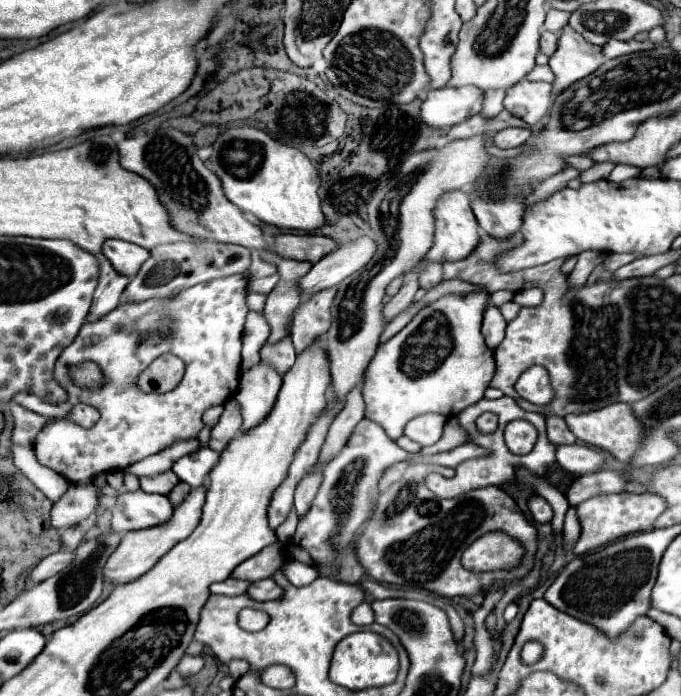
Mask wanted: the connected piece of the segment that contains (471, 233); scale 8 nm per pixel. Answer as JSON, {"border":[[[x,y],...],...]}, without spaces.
{"border":[[[456,190],[456,192],[448,192],[448,196],[442,196],[436,202],[436,212],[432,212],[436,216],[436,232],[434,232],[434,244],[428,252],[428,260],[432,262],[446,262],[446,260],[460,260],[464,256],[468,256],[476,244],[478,244],[478,222],[472,214],[470,208],[470,194],[464,190]]]}

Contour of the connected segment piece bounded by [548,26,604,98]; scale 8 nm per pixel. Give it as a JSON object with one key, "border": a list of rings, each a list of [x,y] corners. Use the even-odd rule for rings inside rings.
{"border":[[[566,26],[560,32],[558,50],[550,56],[548,62],[556,76],[552,82],[552,98],[556,98],[564,88],[572,86],[576,80],[596,72],[600,64],[604,64],[602,48],[586,42],[578,32]]]}

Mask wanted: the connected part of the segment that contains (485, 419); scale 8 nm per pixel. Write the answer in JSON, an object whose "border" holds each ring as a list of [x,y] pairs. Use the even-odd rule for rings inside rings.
{"border":[[[482,414],[478,420],[476,420],[476,428],[482,432],[482,434],[492,434],[496,430],[498,422],[494,418],[494,414]]]}

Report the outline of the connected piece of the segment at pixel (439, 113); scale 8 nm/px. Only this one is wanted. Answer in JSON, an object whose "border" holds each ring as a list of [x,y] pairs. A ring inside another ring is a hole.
{"border":[[[438,88],[430,90],[422,102],[420,116],[426,126],[448,132],[452,126],[472,118],[482,108],[482,92],[478,88]]]}

